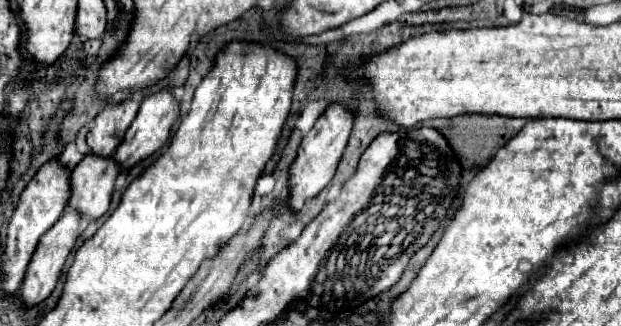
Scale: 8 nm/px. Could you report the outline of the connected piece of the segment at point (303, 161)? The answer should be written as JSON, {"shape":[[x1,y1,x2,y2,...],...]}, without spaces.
{"shape":[[334,103,318,117,314,127,306,133,306,137,300,143,296,159,288,169,288,189,290,189,288,207,292,213,298,213,308,199,316,197,332,181,336,173,336,165,348,143,350,131,352,131,352,113,348,113,344,105]]}

